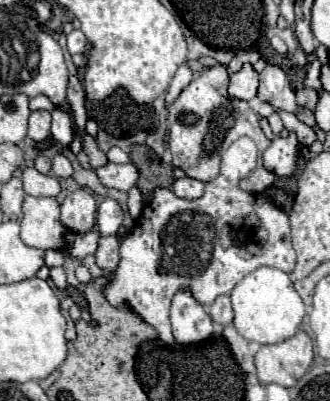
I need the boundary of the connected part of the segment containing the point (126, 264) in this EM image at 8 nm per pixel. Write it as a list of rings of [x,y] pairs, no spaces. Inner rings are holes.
[[[250,137],[226,141],[220,153],[220,175],[206,183],[200,199],[180,199],[170,189],[158,189],[152,203],[142,209],[134,227],[120,227],[118,231],[120,265],[116,267],[114,277],[104,285],[104,297],[116,309],[124,305],[134,311],[142,321],[158,329],[160,339],[168,345],[176,344],[169,314],[176,291],[190,289],[192,297],[208,307],[218,295],[230,293],[244,275],[262,265],[274,265],[288,275],[296,269],[298,255],[292,245],[290,213],[278,209],[266,194],[248,193],[240,187],[242,179],[258,167],[258,159],[262,161],[262,157],[256,156],[256,150],[258,154],[258,143]],[[228,213],[234,217],[256,215],[264,223],[268,239],[262,255],[242,259],[232,247],[224,249],[220,241],[206,241],[206,233],[216,235],[226,227]]]

